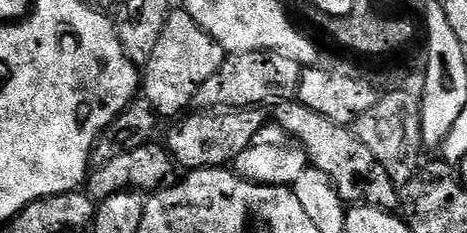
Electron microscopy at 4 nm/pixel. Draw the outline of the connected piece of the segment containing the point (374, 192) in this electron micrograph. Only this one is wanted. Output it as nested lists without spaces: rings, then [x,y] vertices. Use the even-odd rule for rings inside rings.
[[[290,102],[287,104],[278,104],[272,109],[272,119],[287,134],[294,136],[303,146],[312,167],[323,170],[327,178],[337,188],[337,193],[341,195],[345,202],[364,202],[370,208],[384,208],[393,210],[399,204],[399,188],[375,162],[375,154],[359,142],[359,138],[354,134],[352,127],[331,122],[331,118],[323,118],[323,114],[315,114],[307,106],[299,102]]]

